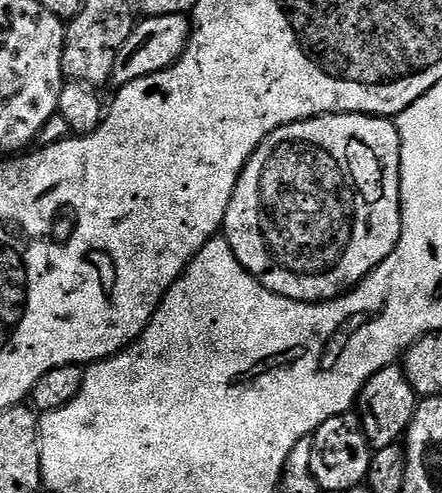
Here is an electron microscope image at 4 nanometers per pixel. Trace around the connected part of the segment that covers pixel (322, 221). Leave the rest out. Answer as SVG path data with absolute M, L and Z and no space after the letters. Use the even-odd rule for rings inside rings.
M322 114L319 118L306 118L303 122L293 122L287 126L276 128L276 132L272 132L260 144L260 148L256 148L256 152L246 161L246 167L242 170L240 180L234 189L232 200L228 204L228 212L226 213L226 221L224 223L224 237L226 242L232 248L232 252L236 256L236 260L240 260L240 264L253 276L258 282L264 284L264 288L268 288L273 294L284 296L288 300L296 300L297 302L327 302L330 298L339 298L348 290L353 290L366 275L371 274L378 265L396 248L396 244L400 240L400 232L402 231L402 197L400 196L400 136L398 135L398 127L391 119L380 118L376 114Z

